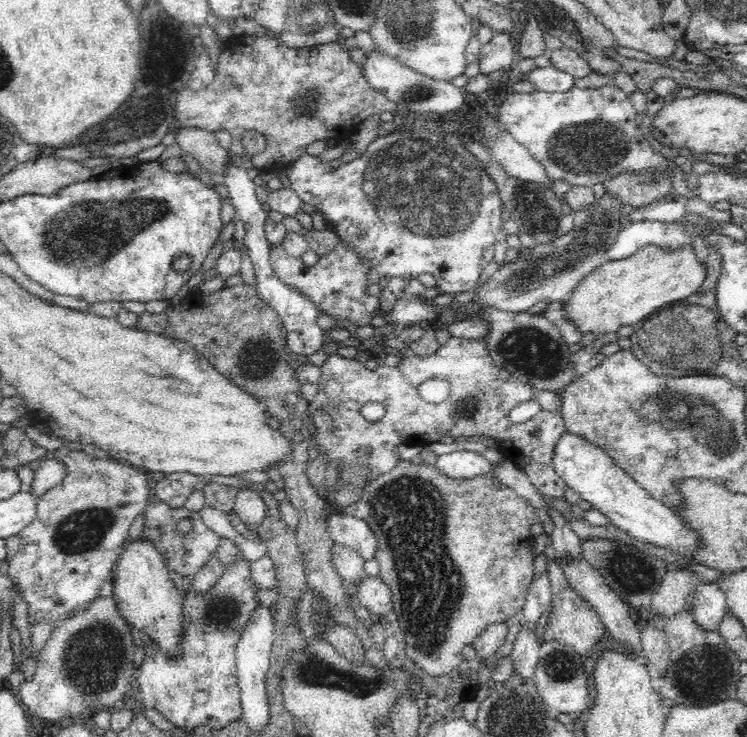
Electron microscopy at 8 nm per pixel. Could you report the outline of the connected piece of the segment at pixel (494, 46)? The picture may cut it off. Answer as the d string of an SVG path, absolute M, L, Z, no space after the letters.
M498 32L486 44L481 45L481 54L477 61L481 74L489 75L510 67L515 57L513 37L514 34Z

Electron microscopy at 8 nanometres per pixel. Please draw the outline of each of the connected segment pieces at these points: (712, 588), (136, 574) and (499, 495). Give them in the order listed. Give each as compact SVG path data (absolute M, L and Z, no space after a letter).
M700 583L693 593L689 610L696 624L710 632L718 632L720 622L729 615L726 594L716 583Z
M145 537L136 542L125 542L110 579L114 583L113 600L120 616L136 630L155 640L166 653L176 648L176 636L180 636L182 592L176 588L173 577L155 540Z
M395 459L390 472L378 475L366 488L360 500L354 504L344 507L344 514L355 516L357 519L365 520L372 532L376 534L378 551L375 560L380 566L380 580L382 580L392 592L393 611L397 615L398 625L404 631L404 641L406 641L406 655L414 661L418 670L423 674L431 676L443 676L453 672L464 660L462 657L462 648L467 644L472 645L476 637L484 630L484 627L490 623L505 622L512 617L519 616L523 610L523 605L528 595L528 588L534 581L534 552L533 544L530 544L531 534L530 526L542 518L542 513L536 507L533 507L528 500L516 494L512 489L506 487L494 471L484 473L479 477L471 479L457 479L449 477L444 472L440 472L436 465L422 463L412 463L412 461Z

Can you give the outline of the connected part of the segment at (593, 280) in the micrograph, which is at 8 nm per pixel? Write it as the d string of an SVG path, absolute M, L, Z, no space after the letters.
M646 245L624 260L608 261L590 272L586 278L565 300L562 314L574 323L580 336L583 332L591 332L595 336L616 332L620 326L636 324L656 312L665 304L680 301L694 292L698 292L706 278L706 263L698 261L694 245L680 245L676 249L670 245Z

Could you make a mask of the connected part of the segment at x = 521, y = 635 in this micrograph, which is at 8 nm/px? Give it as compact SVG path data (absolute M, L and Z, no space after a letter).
M520 617L520 631L515 637L511 651L511 660L514 662L513 671L524 680L534 680L538 662L540 643L534 634L525 625L525 620Z

